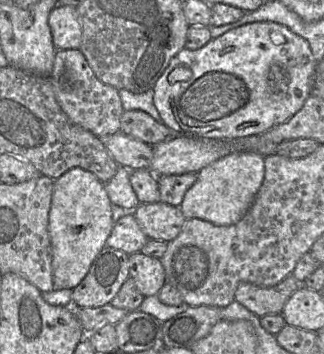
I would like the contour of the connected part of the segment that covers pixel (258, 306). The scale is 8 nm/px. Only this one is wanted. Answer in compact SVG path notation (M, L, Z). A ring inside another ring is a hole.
M292 274L272 287L260 287L243 281L235 291L234 300L258 317L281 314L287 300L301 285Z

